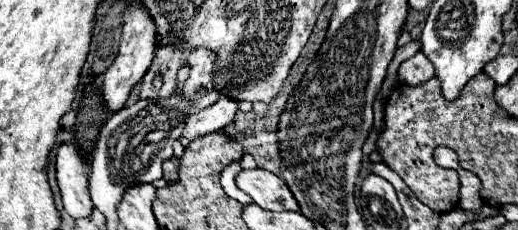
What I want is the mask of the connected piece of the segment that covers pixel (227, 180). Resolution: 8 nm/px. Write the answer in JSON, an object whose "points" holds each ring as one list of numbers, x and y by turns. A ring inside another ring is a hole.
{"points":[[235,161,235,163,231,163,227,169,223,169,223,171,221,171,221,187,223,187,223,191,225,191,229,197,237,199,237,201,243,203,243,205,249,205,253,199,235,185,235,175,237,175,239,171,241,171,239,161]]}

